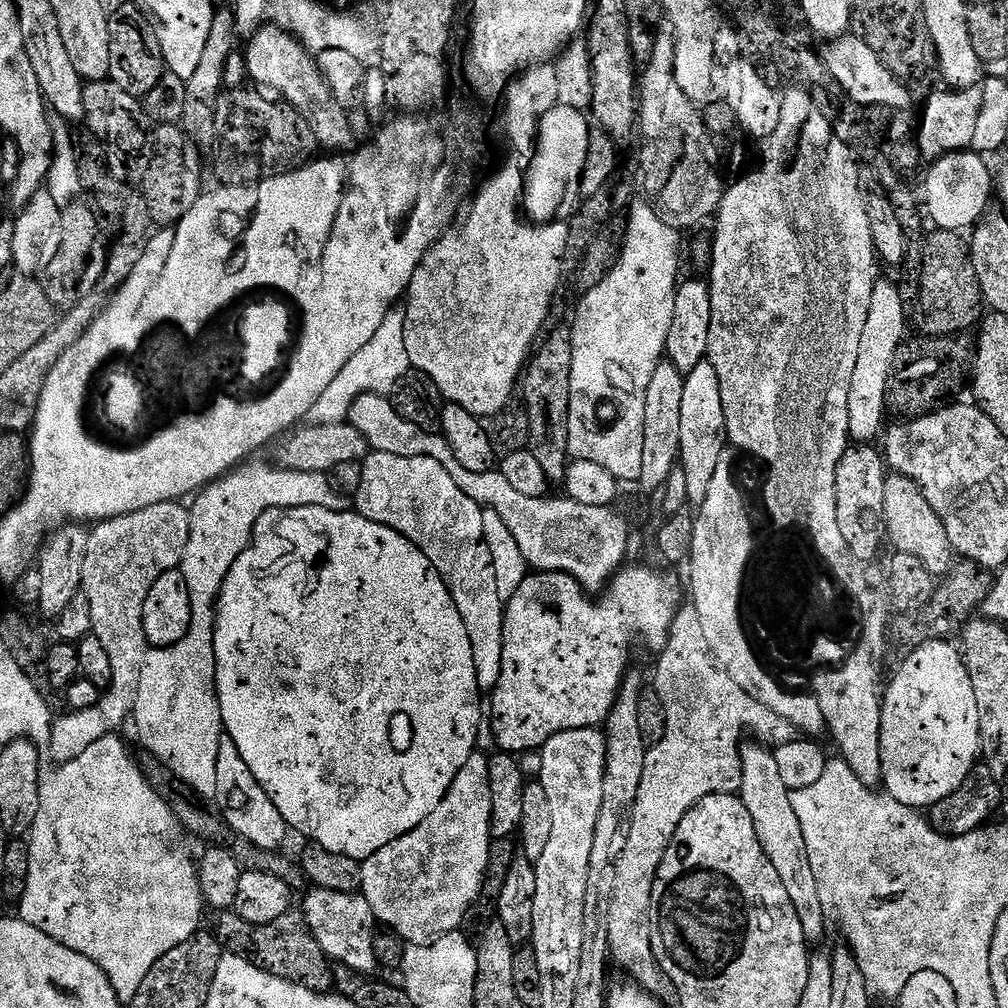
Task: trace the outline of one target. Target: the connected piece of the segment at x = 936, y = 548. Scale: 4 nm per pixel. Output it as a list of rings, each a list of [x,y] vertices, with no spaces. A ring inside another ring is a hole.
[[[899,474],[889,475],[886,482],[886,526],[888,540],[897,552],[912,553],[925,563],[930,574],[943,578],[954,567],[954,551],[947,538],[943,520],[934,512],[926,494],[911,478]]]

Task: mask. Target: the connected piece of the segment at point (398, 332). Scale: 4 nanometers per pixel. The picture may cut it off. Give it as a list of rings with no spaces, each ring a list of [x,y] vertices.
[[[393,307],[391,312],[386,314],[382,326],[378,326],[378,332],[342,366],[338,378],[322,390],[318,402],[309,410],[307,419],[312,424],[342,424],[348,420],[350,410],[358,397],[366,395],[368,392],[378,392],[381,394],[391,393],[392,387],[407,376],[412,363],[406,354],[406,330],[404,329],[404,309],[403,307]]]

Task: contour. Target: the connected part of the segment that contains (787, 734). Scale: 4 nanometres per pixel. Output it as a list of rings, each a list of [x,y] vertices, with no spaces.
[[[690,602],[676,611],[668,641],[659,652],[657,660],[660,661],[656,664],[654,687],[662,698],[662,706],[666,706],[666,734],[662,734],[662,742],[651,745],[645,754],[642,784],[638,789],[637,801],[634,802],[630,839],[617,862],[617,878],[610,907],[609,950],[611,959],[620,963],[632,975],[629,977],[635,983],[657,1000],[667,1002],[675,1001],[678,993],[662,966],[658,966],[658,958],[654,958],[654,946],[650,938],[650,910],[658,866],[662,866],[662,858],[682,818],[686,818],[689,810],[698,806],[702,798],[714,794],[739,793],[743,772],[740,732],[749,728],[757,736],[753,736],[757,741],[775,746],[790,742],[797,735],[798,729],[790,721],[774,714],[774,710],[762,706],[762,702],[750,698],[750,694],[746,694],[746,690],[742,690],[742,686],[738,686],[738,682],[734,682],[734,678],[726,674],[718,658],[714,658],[714,650],[710,650],[710,642],[706,642],[706,634],[702,631],[702,618],[698,618],[698,610]]]

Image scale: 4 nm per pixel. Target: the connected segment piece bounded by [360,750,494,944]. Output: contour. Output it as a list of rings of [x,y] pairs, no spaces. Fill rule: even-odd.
[[[477,750],[470,754],[466,766],[458,770],[458,778],[454,778],[446,798],[442,798],[438,810],[434,810],[426,822],[410,830],[410,834],[402,834],[402,838],[390,842],[390,846],[382,846],[378,854],[363,861],[360,892],[366,902],[370,902],[377,925],[397,932],[408,944],[431,944],[439,936],[457,931],[481,899],[493,843],[490,766],[488,756]]]

